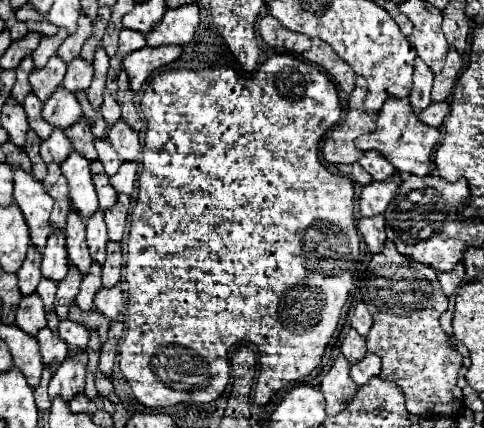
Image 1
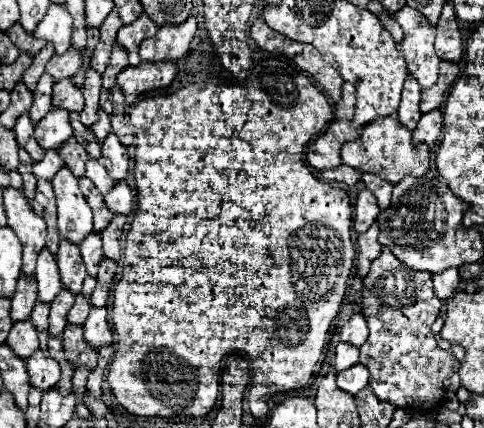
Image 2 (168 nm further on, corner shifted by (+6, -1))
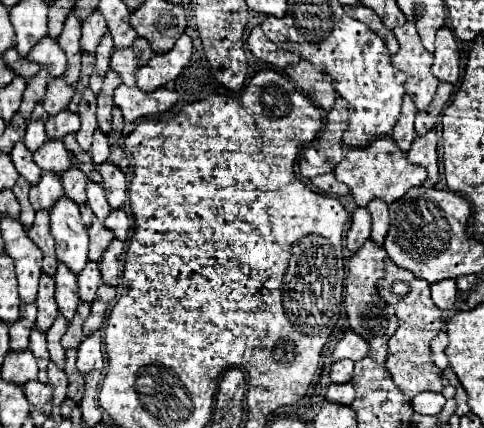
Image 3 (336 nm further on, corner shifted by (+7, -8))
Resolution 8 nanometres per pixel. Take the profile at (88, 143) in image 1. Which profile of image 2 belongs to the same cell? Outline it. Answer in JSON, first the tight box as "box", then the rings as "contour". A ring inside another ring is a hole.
{"box":[60,137,88,177],"contour":[[[74,137],[62,145],[60,149],[60,157],[64,159],[64,165],[76,175],[76,177],[84,177],[84,163],[88,161],[88,153],[86,149],[74,141]]]}

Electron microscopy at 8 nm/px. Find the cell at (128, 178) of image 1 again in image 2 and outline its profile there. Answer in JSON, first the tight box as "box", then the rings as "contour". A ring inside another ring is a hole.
{"box":[104,181,132,215],"contour":[[[126,181],[114,185],[114,189],[104,197],[106,207],[116,215],[130,215],[132,213],[132,191]]]}

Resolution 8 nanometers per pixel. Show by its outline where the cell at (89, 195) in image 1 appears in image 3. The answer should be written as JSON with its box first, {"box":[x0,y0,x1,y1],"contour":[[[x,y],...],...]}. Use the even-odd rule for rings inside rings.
{"box":[51,196,87,274],"contour":[[[61,196],[53,208],[51,208],[51,234],[55,238],[55,250],[57,258],[71,268],[71,272],[79,274],[87,264],[87,232],[81,224],[81,212],[79,206],[73,204],[73,200],[67,200],[67,196]]]}

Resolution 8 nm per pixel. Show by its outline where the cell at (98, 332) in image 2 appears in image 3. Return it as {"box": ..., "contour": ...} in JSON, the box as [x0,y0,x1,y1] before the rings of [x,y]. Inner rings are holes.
{"box":[77,332,103,374],"contour":[[[101,332],[89,334],[81,344],[79,344],[79,358],[77,358],[77,368],[79,372],[87,374],[91,370],[101,370],[103,368],[103,340]]]}

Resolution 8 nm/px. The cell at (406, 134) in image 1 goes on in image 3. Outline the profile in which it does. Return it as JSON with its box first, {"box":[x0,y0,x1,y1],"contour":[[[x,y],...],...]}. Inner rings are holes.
{"box":[335,136,427,206],"contour":[[[381,136],[371,140],[365,148],[349,148],[343,160],[335,166],[335,178],[349,186],[357,206],[367,206],[367,202],[373,198],[381,198],[385,202],[399,200],[409,188],[421,186],[427,178],[427,172],[419,164],[409,164],[405,152],[393,144],[393,138]]]}

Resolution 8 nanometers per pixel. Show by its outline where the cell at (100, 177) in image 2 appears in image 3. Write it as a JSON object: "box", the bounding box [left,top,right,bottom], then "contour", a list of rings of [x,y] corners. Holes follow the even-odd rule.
{"box":[87,182,111,222],"contour":[[[87,182],[87,204],[89,204],[89,208],[95,212],[95,216],[103,222],[107,216],[109,216],[109,212],[111,212],[111,208],[109,208],[109,202],[105,200],[105,190],[101,188],[101,184],[99,182]]]}

